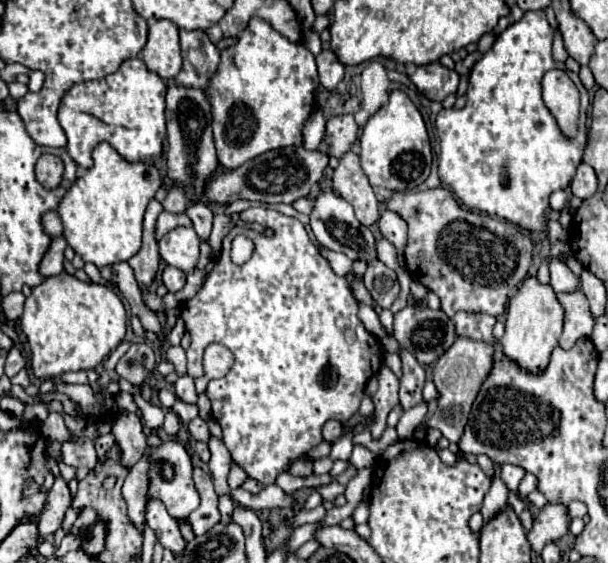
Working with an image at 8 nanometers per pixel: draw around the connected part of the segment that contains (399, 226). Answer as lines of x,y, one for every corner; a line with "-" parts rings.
382,210
382,216
380,216
378,224
380,224
382,236
388,238
396,246
398,256
402,256
402,252
404,252
404,238
406,238
406,222
400,216
396,216
396,212

